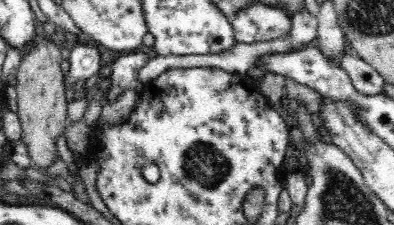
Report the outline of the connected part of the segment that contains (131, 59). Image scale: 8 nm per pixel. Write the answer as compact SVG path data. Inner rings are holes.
M130 51L118 57L113 64L111 75L111 94L108 101L114 99L121 91L128 88L142 91L144 85L137 80L138 71L148 63L148 55L142 52Z

